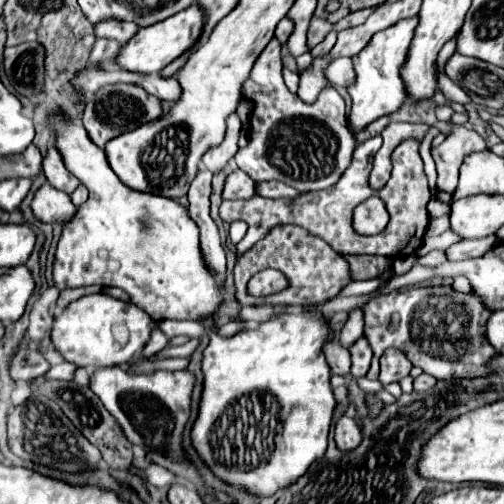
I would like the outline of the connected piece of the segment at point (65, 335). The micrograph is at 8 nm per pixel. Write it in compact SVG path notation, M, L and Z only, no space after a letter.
M98 292L74 300L60 316L56 316L52 342L56 350L72 364L86 368L124 366L142 354L154 328L158 328L158 322L140 306Z

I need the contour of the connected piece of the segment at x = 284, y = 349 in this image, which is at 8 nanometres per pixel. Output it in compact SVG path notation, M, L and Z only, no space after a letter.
M294 310L258 328L244 328L230 338L210 336L210 344L202 354L204 384L190 442L212 474L228 486L246 490L256 498L270 498L302 478L302 474L324 456L336 398L330 388L330 366L326 358L322 358L322 342L328 330L324 326L326 320L320 318L322 314L316 316Z

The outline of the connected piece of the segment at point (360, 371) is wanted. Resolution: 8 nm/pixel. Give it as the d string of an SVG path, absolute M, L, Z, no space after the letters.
M362 336L358 338L352 346L350 346L350 356L352 356L352 376L354 378L360 378L360 376L366 376L368 368L370 368L370 358L372 358L372 350L370 350L370 344L368 340Z

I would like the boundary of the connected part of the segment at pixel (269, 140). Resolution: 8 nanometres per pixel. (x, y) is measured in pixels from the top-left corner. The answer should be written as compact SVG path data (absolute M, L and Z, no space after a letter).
M272 38L256 58L248 80L242 86L242 96L254 104L250 116L248 146L236 152L236 164L252 180L280 180L298 192L330 188L340 180L352 162L356 146L354 134L348 130L344 100L330 86L324 88L316 102L306 104L298 94L292 94L282 80L280 42Z

